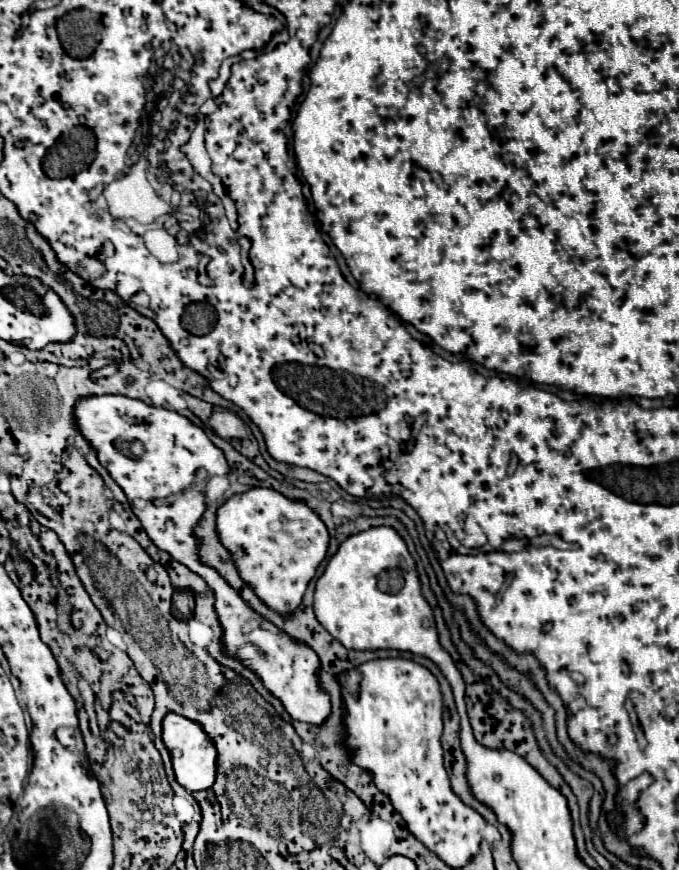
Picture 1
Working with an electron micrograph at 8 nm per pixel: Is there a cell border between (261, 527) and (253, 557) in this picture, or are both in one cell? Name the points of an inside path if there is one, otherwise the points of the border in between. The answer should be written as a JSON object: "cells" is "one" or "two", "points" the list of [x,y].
{"cells":"one","points":[[252,542]]}

